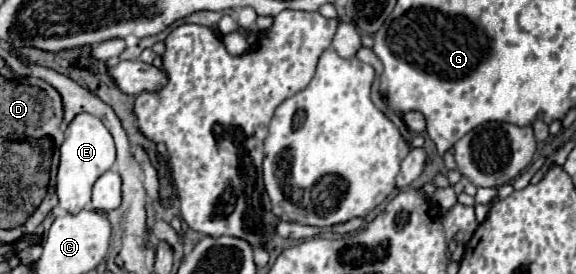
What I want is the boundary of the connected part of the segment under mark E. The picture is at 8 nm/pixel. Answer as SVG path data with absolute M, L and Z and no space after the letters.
M79 113L65 129L65 141L61 143L61 163L57 171L57 197L59 207L67 213L79 213L91 203L91 187L99 175L111 169L115 163L115 145L107 127L91 113Z

